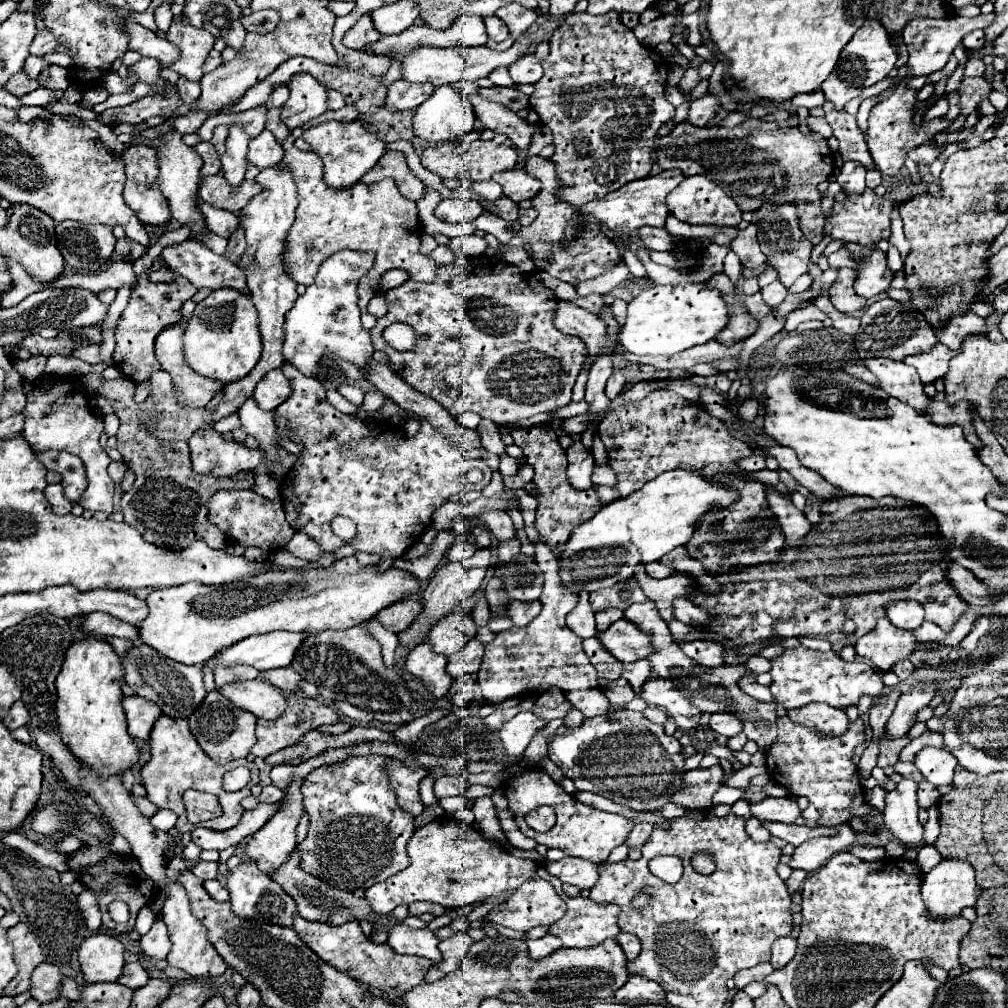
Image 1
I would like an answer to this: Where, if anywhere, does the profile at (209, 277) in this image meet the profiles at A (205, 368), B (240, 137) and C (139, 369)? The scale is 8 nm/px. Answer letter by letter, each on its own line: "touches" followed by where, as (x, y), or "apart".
A: touches (231, 287)
B: apart
C: touches (188, 281)

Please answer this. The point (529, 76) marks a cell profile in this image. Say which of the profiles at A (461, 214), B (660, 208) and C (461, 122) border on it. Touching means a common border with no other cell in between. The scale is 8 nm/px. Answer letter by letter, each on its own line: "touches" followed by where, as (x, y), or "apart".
A: apart
B: apart
C: apart

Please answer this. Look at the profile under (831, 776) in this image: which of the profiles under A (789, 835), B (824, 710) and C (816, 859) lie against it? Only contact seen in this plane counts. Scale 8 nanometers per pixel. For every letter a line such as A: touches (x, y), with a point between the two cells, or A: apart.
A: touches (826, 825)
B: touches (816, 729)
C: touches (841, 822)

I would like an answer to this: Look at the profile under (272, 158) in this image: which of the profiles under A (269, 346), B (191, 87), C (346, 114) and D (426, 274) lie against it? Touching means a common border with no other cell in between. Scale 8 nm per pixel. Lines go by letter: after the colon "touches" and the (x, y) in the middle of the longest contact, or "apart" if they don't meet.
A: touches (270, 166)
B: apart
C: apart
D: touches (283, 153)

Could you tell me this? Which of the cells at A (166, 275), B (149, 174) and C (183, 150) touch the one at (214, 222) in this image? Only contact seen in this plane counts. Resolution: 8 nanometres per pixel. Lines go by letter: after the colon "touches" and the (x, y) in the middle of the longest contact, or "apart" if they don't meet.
A: apart
B: apart
C: touches (201, 215)

